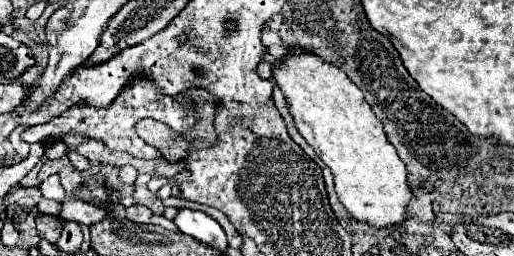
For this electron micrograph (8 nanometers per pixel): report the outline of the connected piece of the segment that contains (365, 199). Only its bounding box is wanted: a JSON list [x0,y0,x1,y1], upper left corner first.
[273,46,413,228]

